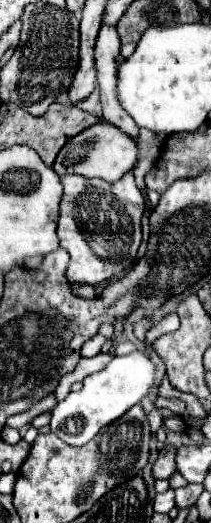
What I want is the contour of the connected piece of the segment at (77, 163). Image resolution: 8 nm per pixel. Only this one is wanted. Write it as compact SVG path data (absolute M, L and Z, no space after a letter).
M100 120L94 126L80 132L78 136L70 138L60 150L52 168L56 170L56 174L80 174L86 178L104 178L104 180L116 182L136 166L136 162L140 160L140 154L142 154L140 146L136 144L134 138L130 138L120 128Z

